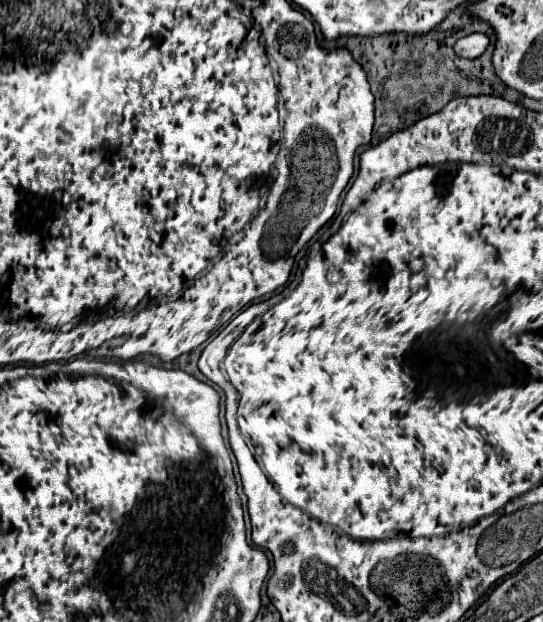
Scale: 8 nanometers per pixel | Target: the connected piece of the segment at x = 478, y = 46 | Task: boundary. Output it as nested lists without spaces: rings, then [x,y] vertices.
[[[485,33],[467,35],[467,37],[463,37],[463,39],[459,39],[459,41],[455,43],[457,55],[467,57],[467,59],[477,59],[479,55],[485,53],[487,47],[489,47],[489,37],[487,37]]]

